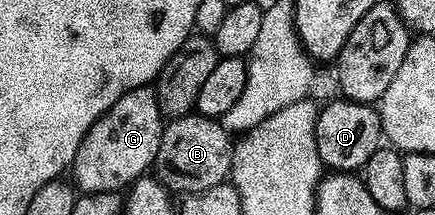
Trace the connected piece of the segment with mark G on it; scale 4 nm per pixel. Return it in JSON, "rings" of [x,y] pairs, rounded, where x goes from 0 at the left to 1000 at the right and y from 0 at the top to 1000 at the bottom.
{"rings":[[[349,395],[322,400],[292,428],[191,633],[182,707],[163,777],[166,842],[179,888],[216,902],[218,893],[278,893],[306,860],[333,791],[354,767],[366,707],[366,651],[379,605],[379,567],[366,502],[359,414]]]}

